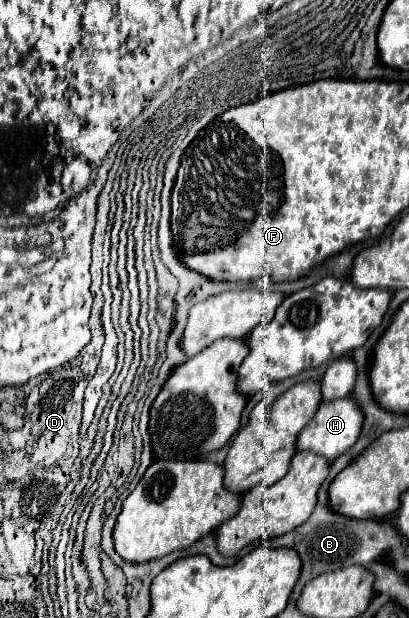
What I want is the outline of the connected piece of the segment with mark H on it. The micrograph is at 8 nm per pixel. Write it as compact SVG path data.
M351 396L345 400L321 402L313 420L299 432L297 450L309 450L309 452L315 452L327 460L335 460L337 456L341 456L343 452L347 452L355 444L355 440L361 432L361 426L363 426L363 412Z

